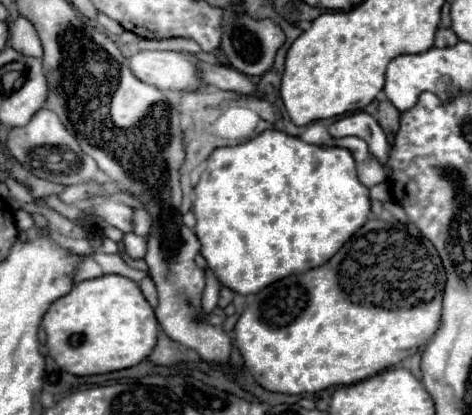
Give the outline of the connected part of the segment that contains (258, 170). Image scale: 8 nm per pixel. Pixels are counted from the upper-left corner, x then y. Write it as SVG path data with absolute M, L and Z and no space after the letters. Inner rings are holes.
M269 129L263 131L261 135L257 135L255 139L235 145L235 147L221 147L215 149L205 165L205 171L201 173L201 179L195 187L195 203L193 203L193 213L197 219L195 225L195 235L201 243L201 255L207 261L207 267L215 273L215 277L221 281L221 285L229 287L235 293L241 295L249 295L249 293L257 293L261 289L265 289L265 285L271 285L273 281L285 279L289 275L295 273L305 273L317 265L323 265L325 261L329 261L329 257L333 257L333 253L337 253L337 249L341 249L341 245L345 245L345 241L349 241L349 237L367 221L371 211L369 205L369 189L357 179L357 169L355 169L355 161L351 151L341 149L341 147L319 147L319 145L311 145L301 141L299 137L291 137L283 131L277 129Z

